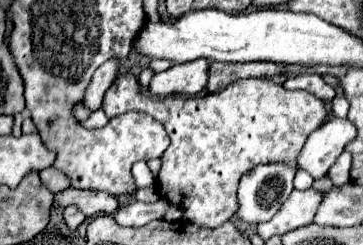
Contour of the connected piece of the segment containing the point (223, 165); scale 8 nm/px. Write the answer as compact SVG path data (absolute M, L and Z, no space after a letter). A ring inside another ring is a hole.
M124 72L116 76L114 84L104 94L102 110L108 118L120 116L130 110L146 112L154 116L160 124L164 124L172 142L168 150L162 154L162 168L160 168L158 186L156 186L158 194L170 204L180 206L184 210L186 220L206 228L218 228L236 214L238 210L236 190L242 174L246 174L250 168L258 164L268 164L268 162L286 162L296 166L296 156L302 150L308 134L312 134L328 116L324 102L312 96L310 92L286 90L282 84L266 78L238 80L230 88L218 94L208 93L205 96L186 100L169 96L159 100L142 94L138 78L132 72Z

